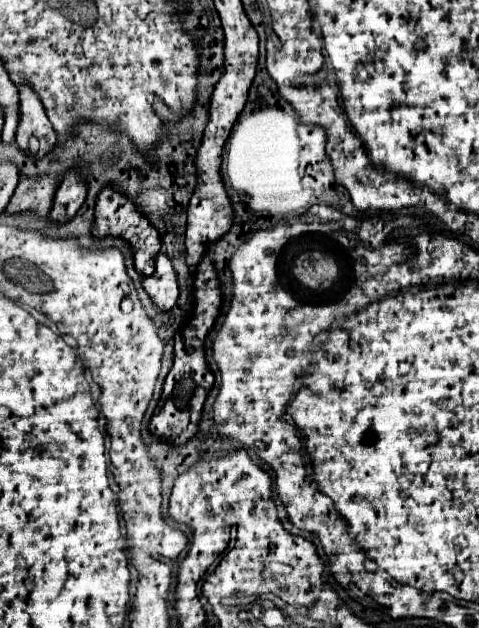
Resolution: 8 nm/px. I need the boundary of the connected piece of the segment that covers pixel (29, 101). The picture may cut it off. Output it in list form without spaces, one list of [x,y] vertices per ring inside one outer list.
[[[19,83],[19,125],[17,125],[17,145],[35,157],[43,157],[53,149],[57,133],[51,127],[45,109],[31,85]]]

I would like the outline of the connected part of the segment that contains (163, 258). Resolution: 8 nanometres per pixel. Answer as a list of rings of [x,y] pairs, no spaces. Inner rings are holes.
[[[159,253],[155,259],[155,273],[143,277],[143,287],[161,311],[169,311],[179,297],[177,275],[167,253]]]

